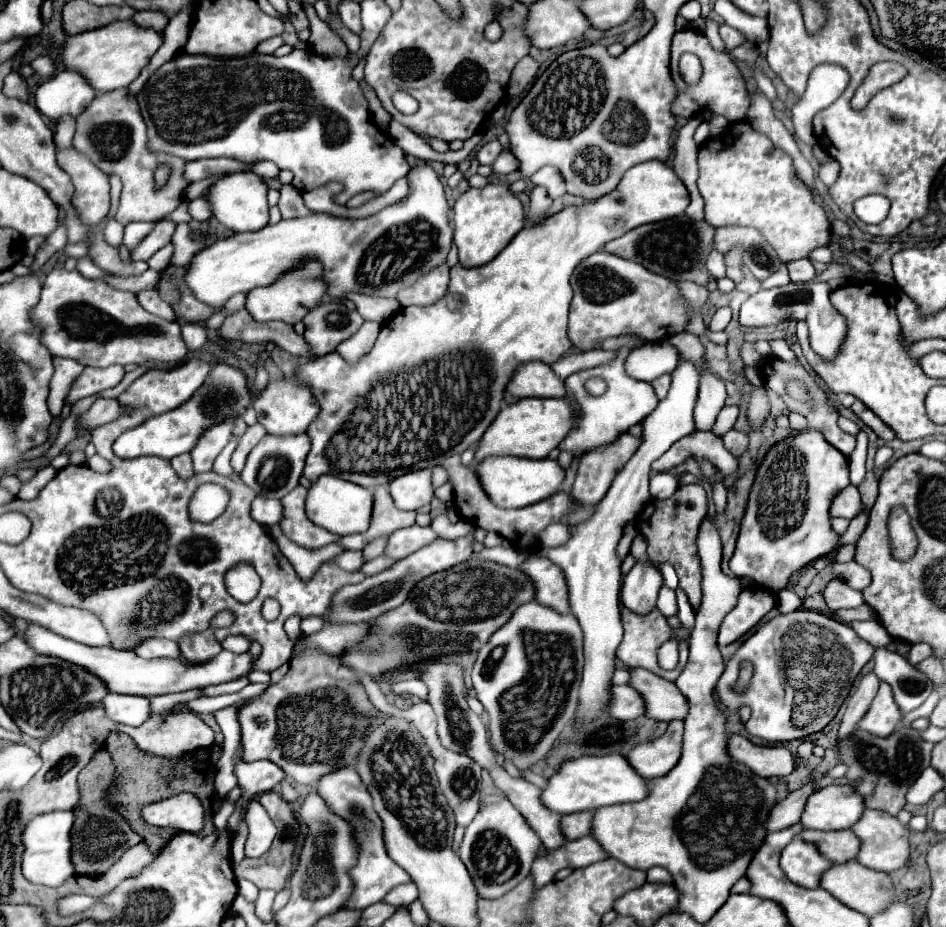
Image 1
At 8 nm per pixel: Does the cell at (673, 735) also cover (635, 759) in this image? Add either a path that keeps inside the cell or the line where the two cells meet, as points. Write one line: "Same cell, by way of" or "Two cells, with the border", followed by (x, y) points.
Same cell, by way of (656, 753)

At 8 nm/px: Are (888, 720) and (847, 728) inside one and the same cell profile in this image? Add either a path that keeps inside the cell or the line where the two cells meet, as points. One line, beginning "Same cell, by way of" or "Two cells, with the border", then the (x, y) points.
Two cells, with the border (857, 727), (862, 716), (866, 714), (870, 704), (874, 701), (881, 682)

